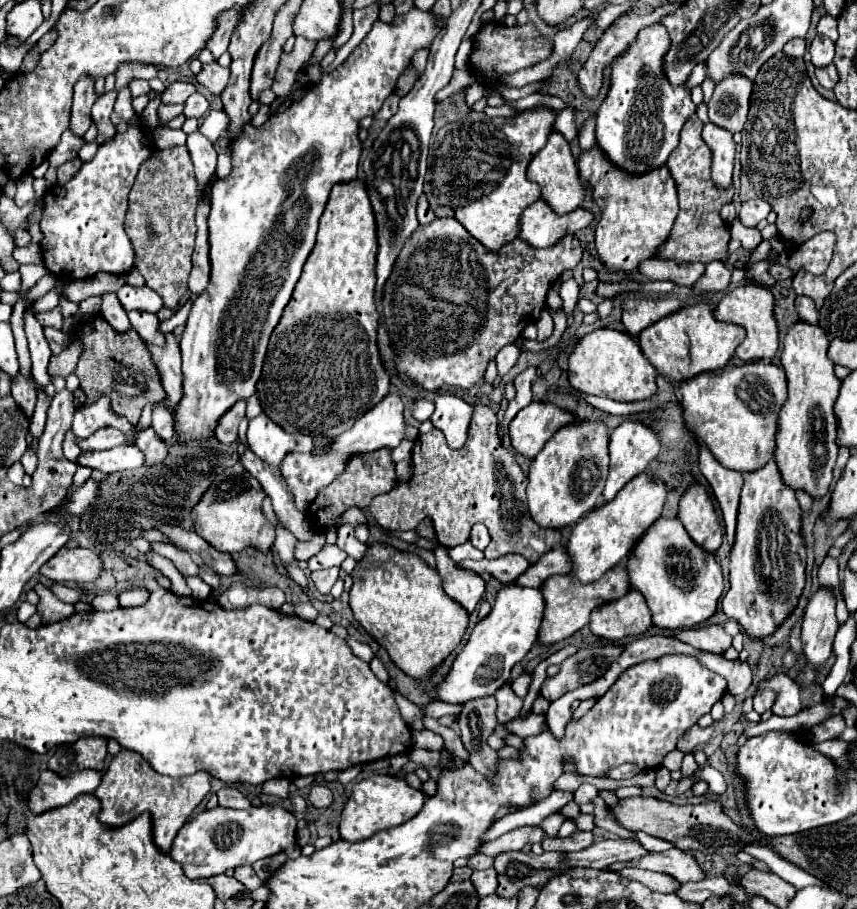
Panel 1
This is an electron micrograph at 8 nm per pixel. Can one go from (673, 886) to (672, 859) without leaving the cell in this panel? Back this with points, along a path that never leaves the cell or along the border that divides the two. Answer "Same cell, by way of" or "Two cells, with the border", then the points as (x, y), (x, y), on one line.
Two cells, with the border (633, 866), (645, 870), (652, 870), (653, 872), (662, 872), (663, 874), (669, 874), (669, 876), (673, 876), (673, 878), (676, 878), (681, 883)

